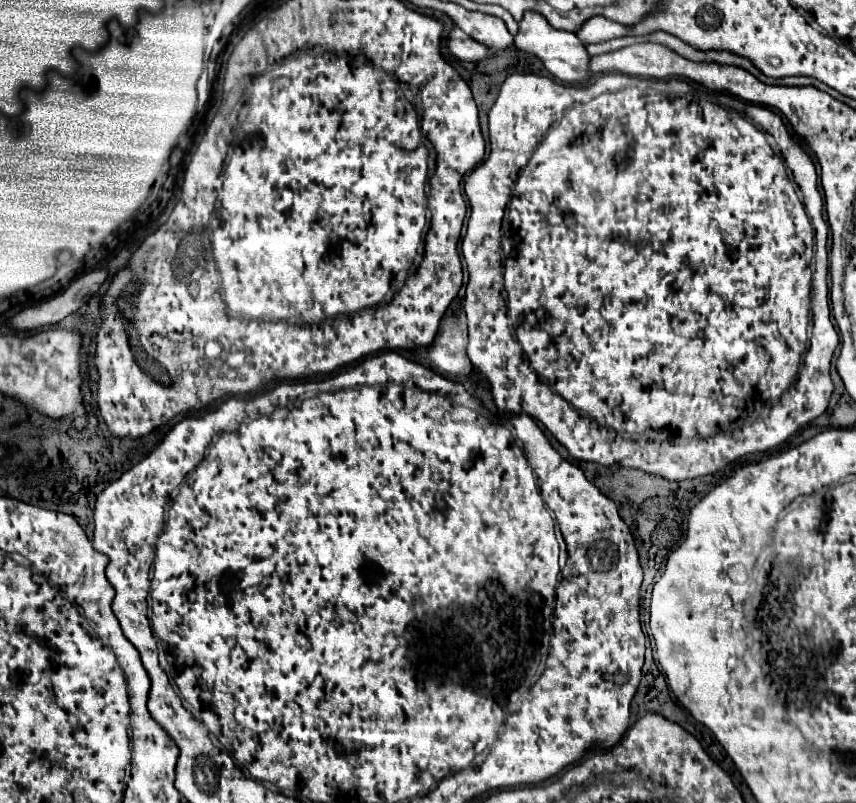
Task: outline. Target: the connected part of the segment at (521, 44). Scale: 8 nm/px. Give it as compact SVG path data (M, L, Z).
M531 10L525 12L523 20L519 22L519 32L515 34L515 46L523 52L529 52L541 58L545 68L561 82L583 82L589 74L587 72L589 54L585 50L585 44L573 32L561 32L551 28L551 24L547 24L547 18L541 16L539 12L531 12Z

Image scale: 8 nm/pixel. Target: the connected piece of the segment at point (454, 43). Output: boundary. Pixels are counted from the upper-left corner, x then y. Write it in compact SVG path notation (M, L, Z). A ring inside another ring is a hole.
M459 28L449 34L449 50L463 62L479 62L489 56L487 48L483 48L477 40L471 40L471 36L467 36Z

